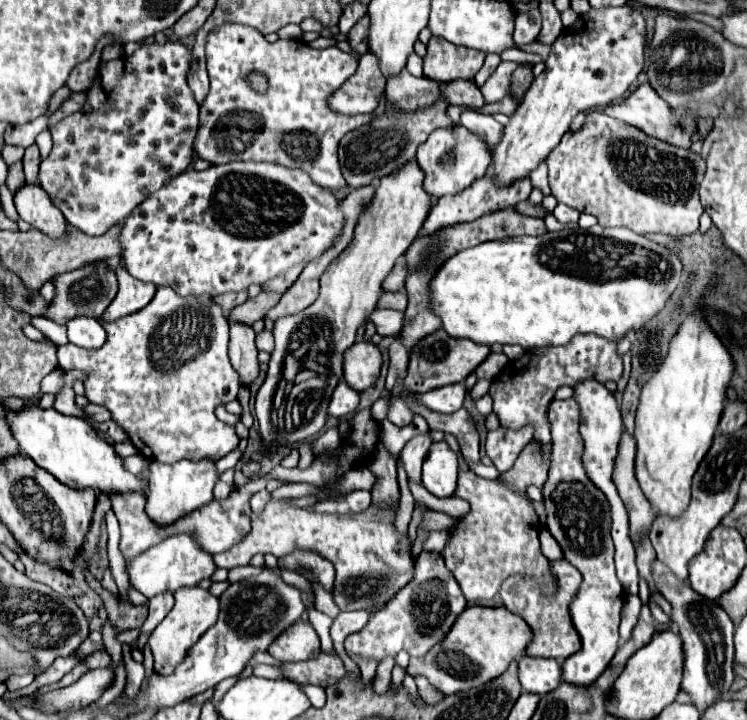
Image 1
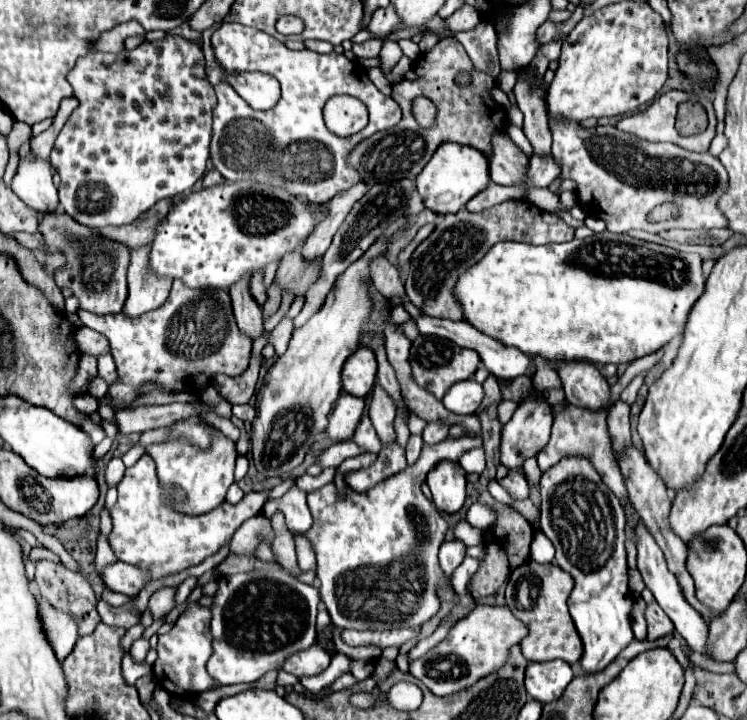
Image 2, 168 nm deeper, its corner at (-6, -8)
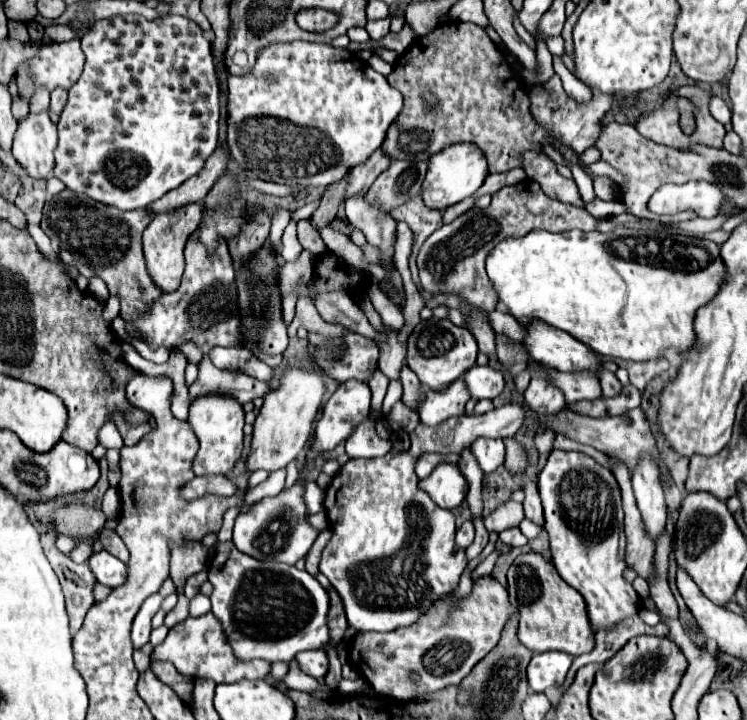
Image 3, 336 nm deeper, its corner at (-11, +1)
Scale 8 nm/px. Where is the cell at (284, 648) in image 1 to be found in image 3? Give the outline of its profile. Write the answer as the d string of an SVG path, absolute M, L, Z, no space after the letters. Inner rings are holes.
M301 651L297 657L297 663L301 667L301 671L305 671L307 675L319 679L325 677L327 673L327 653L321 651Z

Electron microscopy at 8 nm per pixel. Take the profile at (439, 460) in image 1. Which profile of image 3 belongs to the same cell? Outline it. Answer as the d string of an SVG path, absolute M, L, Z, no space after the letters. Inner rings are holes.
M439 463L431 475L419 483L419 487L443 509L459 507L469 491L469 483L455 463Z

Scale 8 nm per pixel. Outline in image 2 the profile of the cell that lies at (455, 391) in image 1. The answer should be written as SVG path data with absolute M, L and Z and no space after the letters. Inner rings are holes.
M464 380L454 384L444 396L444 406L454 414L474 414L484 398L484 388L476 380Z

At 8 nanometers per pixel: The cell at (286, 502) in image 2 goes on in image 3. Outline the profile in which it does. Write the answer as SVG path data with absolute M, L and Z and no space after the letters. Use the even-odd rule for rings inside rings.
M315 481L303 483L303 503L307 507L307 513L319 513L323 509L323 489Z

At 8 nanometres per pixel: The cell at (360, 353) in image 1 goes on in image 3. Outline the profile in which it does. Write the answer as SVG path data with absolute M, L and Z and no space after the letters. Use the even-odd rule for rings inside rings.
M347 333L347 355L343 355L343 359L331 367L331 377L339 383L345 383L349 379L367 383L377 369L377 359L379 347L375 341Z

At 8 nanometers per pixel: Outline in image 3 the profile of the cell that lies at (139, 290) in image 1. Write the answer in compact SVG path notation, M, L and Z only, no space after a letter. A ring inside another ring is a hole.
M193 203L191 207L183 207L183 211L175 211L175 215L155 215L155 219L143 231L143 255L147 263L149 277L163 293L171 293L179 287L183 275L183 247L187 243L189 233L197 227L199 215L203 207Z

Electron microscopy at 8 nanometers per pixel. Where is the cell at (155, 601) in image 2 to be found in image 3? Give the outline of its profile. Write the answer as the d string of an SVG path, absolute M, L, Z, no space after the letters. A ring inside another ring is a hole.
M191 543L191 547L173 547L171 549L171 579L175 583L175 593L179 593L181 587L185 587L185 581L207 569L205 563L209 563L211 549L203 547L201 543Z

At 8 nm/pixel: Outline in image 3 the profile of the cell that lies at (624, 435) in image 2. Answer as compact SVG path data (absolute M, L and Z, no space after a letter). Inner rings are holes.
M601 369L601 389L603 389L603 397L617 397L621 393L623 385L615 377L615 373Z

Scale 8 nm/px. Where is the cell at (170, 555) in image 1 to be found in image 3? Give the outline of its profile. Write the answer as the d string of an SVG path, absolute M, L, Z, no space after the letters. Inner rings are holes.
M99 551L99 553L91 555L89 565L91 565L97 581L107 587L119 587L127 581L127 565L123 561L119 561L117 557L109 555L107 551Z

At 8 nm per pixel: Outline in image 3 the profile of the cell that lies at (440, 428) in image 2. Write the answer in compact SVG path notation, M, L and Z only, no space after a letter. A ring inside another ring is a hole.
M461 379L451 383L451 387L447 387L445 391L427 391L427 399L419 409L421 423L437 427L449 417L463 415L467 401L467 389L463 387Z

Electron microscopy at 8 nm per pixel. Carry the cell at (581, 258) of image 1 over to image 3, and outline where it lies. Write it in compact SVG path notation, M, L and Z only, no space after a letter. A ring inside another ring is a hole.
M619 225L611 233L599 233L599 231L585 233L579 229L573 229L567 233L549 233L543 229L533 229L523 237L513 237L513 239L509 237L509 239L503 239L501 243L497 243L493 247L493 251L487 255L485 267L487 267L489 281L493 283L493 289L497 291L499 303L505 305L507 311L523 327L529 327L531 321L543 321L555 329L567 331L571 337L579 339L581 343L585 343L599 355L607 355L613 359L627 359L627 361L629 359L631 361L657 359L657 357L661 357L663 349L667 349L667 347L687 351L695 343L695 333L693 333L695 311L713 299L713 295L717 293L717 289L721 285L721 277L723 277L723 261L719 259L719 247L713 241L699 239L699 237L687 237L687 235L679 235L679 233L667 233L665 229L629 229L623 225Z

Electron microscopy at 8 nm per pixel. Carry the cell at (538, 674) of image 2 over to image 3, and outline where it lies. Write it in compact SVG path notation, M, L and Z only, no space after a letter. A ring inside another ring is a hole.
M567 653L533 655L533 659L527 667L531 691L543 693L547 687L561 687L567 671L571 667L571 661L573 661L573 657Z

